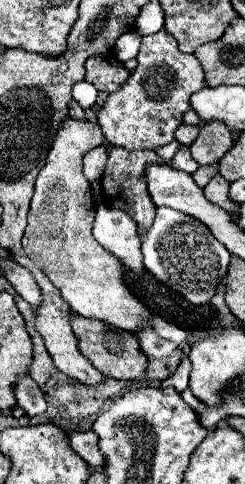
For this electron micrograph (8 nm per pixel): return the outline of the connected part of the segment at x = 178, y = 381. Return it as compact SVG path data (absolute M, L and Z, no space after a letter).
M182 356L182 362L180 362L180 364L178 364L178 368L174 370L174 374L172 374L172 376L168 376L166 380L162 380L162 382L160 382L160 386L162 386L162 388L172 386L172 388L176 388L178 392L182 392L182 390L188 386L190 370L192 370L190 360L188 360L186 356Z

